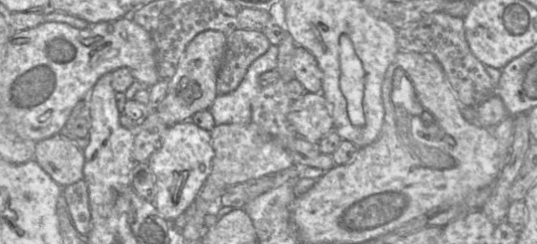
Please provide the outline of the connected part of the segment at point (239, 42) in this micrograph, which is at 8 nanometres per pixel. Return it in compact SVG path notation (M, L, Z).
M235 30L228 34L216 81L217 94L224 95L237 89L249 66L266 53L270 45L262 31Z

